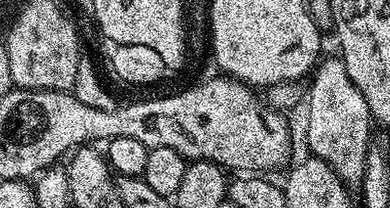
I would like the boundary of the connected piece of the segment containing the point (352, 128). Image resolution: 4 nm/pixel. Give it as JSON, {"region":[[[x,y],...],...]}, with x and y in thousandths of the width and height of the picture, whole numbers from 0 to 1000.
{"region":[[[869,279],[838,288],[823,284],[797,351],[795,389],[785,423],[785,505],[790,500],[790,731],[815,755],[856,837],[867,837],[872,870],[892,889],[895,909],[913,913],[931,889],[938,837],[938,760],[944,755],[944,697],[956,688],[954,611],[959,582],[954,534],[918,413],[897,394],[897,356],[887,356],[882,293]]]}

